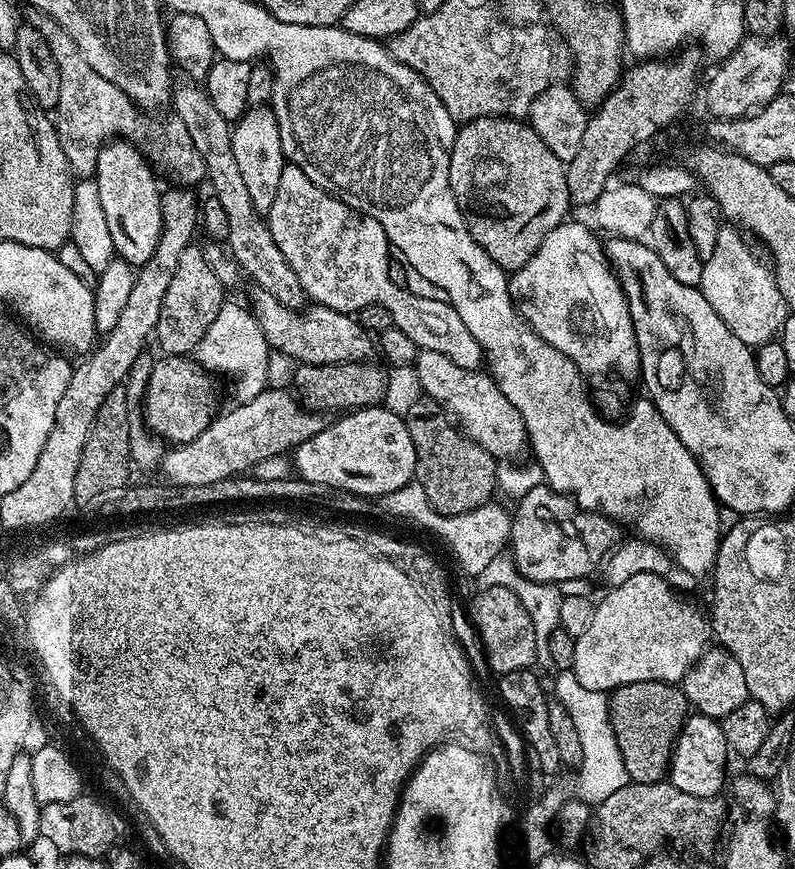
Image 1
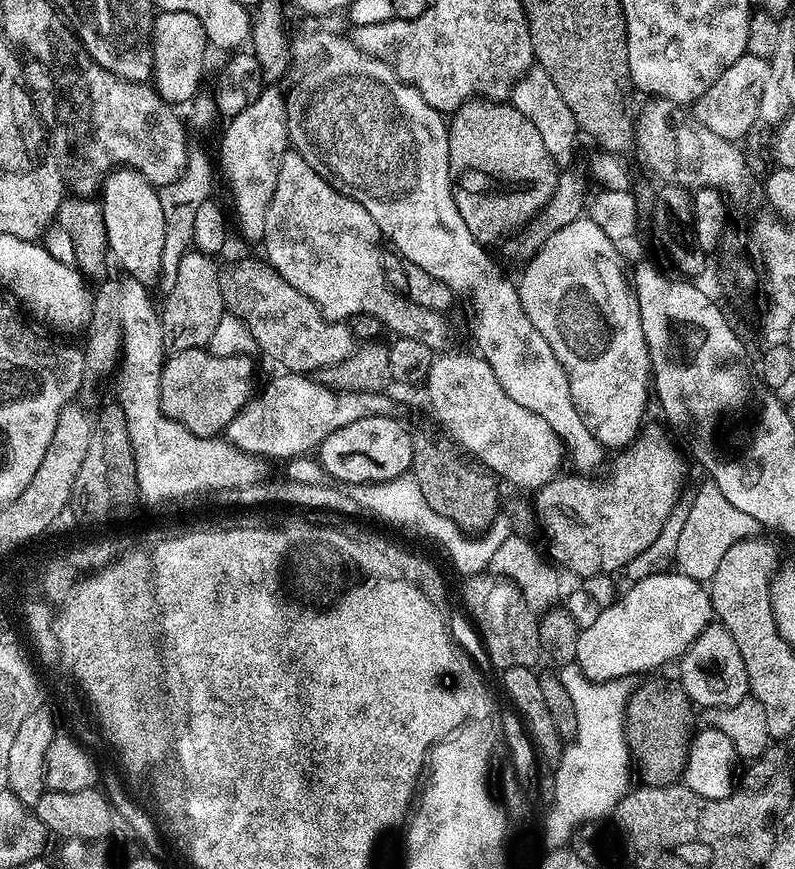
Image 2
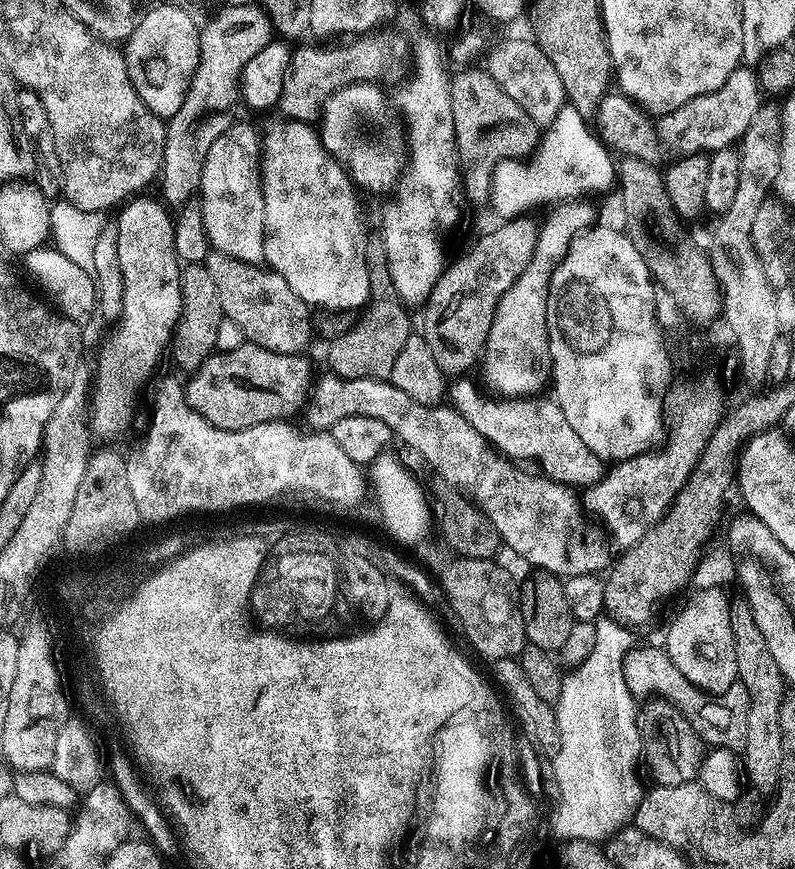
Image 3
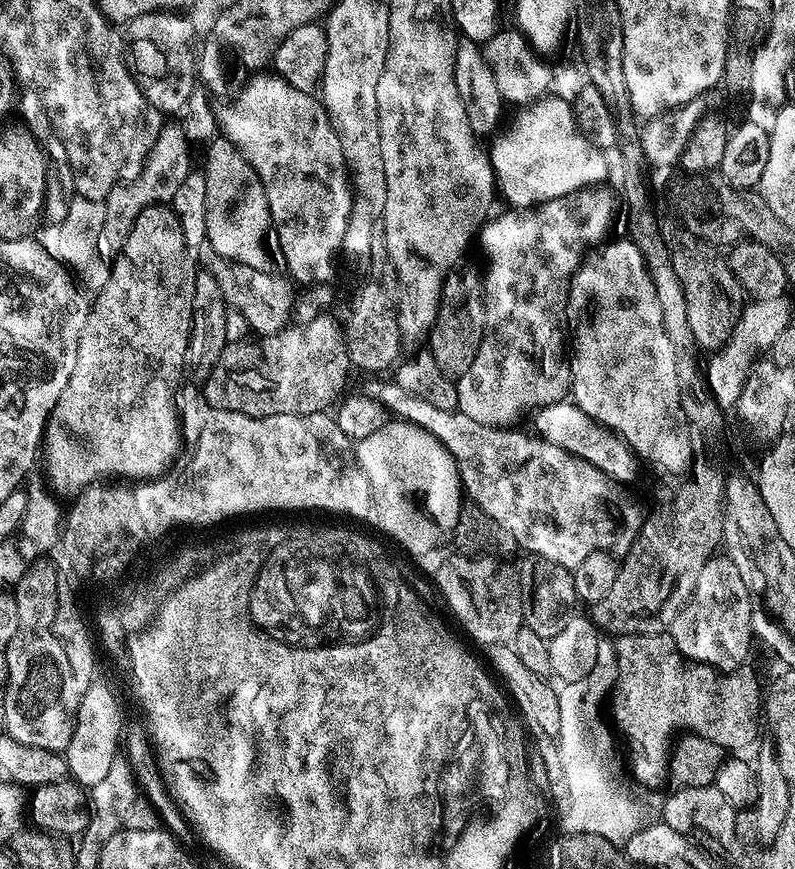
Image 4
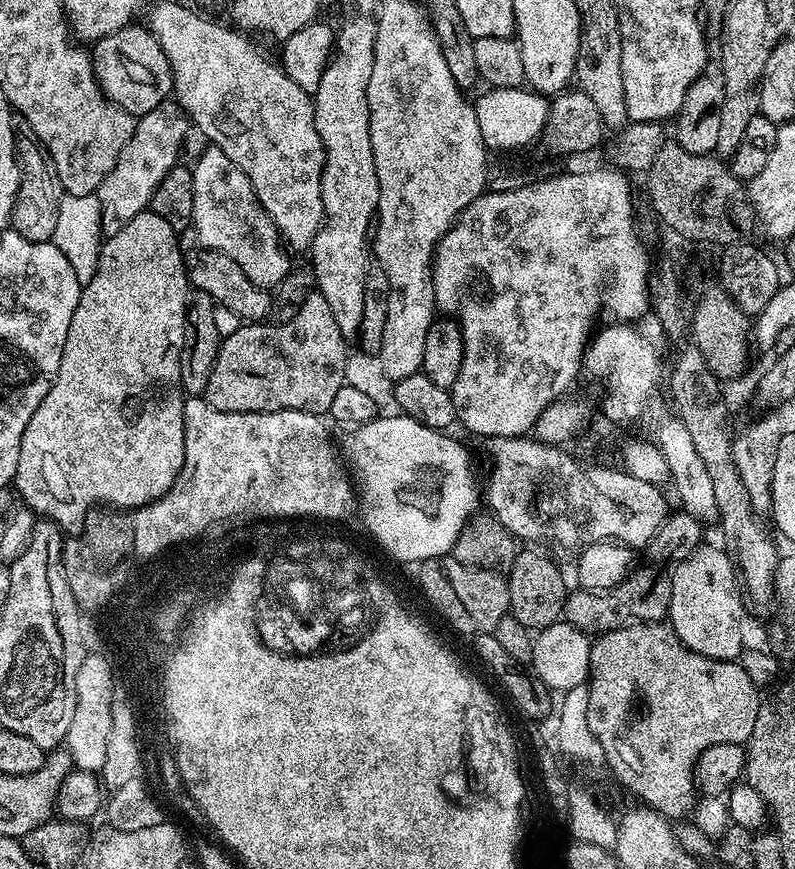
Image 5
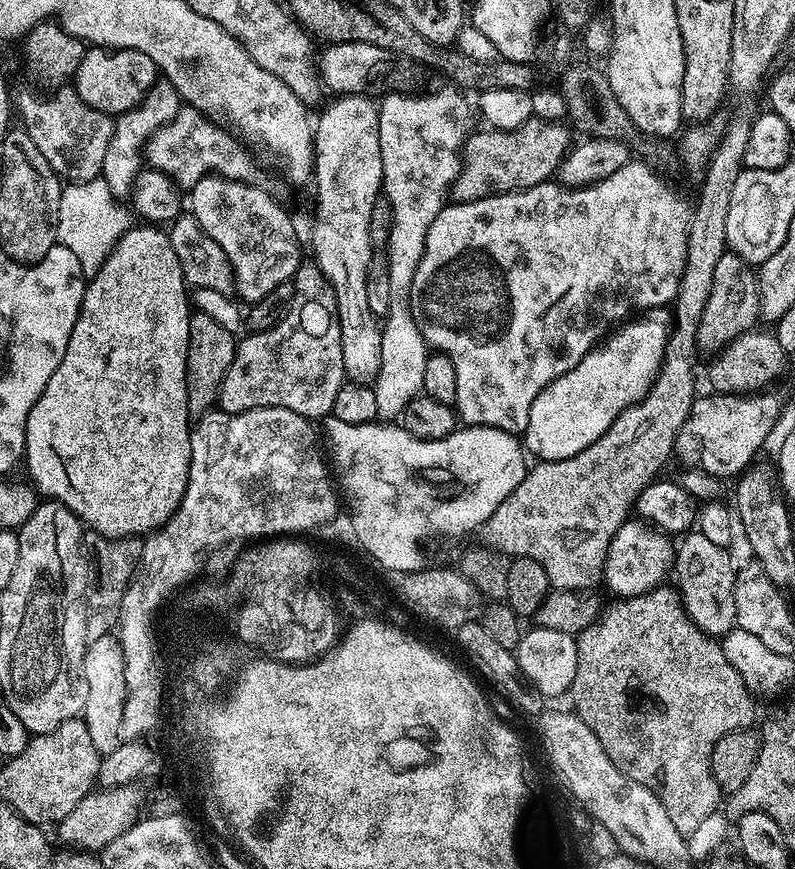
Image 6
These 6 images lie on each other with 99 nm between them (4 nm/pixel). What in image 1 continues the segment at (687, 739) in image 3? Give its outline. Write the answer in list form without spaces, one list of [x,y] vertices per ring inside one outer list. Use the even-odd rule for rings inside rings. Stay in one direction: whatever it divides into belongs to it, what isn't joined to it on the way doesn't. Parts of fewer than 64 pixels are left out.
[[[661,680],[630,682],[615,689],[607,699],[610,726],[613,727],[614,738],[617,739],[618,750],[621,751],[629,781],[634,784],[663,781],[672,767],[672,752],[676,748],[678,734],[690,715],[690,703],[683,687],[679,683],[667,684]]]

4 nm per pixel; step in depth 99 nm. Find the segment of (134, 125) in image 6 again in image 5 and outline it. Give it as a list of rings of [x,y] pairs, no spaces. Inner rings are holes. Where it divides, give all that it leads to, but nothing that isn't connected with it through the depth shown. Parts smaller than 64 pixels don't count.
[[[176,102],[160,104],[137,119],[134,134],[118,156],[114,170],[106,174],[102,186],[94,193],[100,199],[100,230],[105,237],[118,234],[118,230],[122,230],[122,226],[126,226],[130,218],[134,218],[151,205],[156,188],[181,159],[180,147],[188,136],[188,128],[190,129],[190,121],[182,114],[182,109]]]

